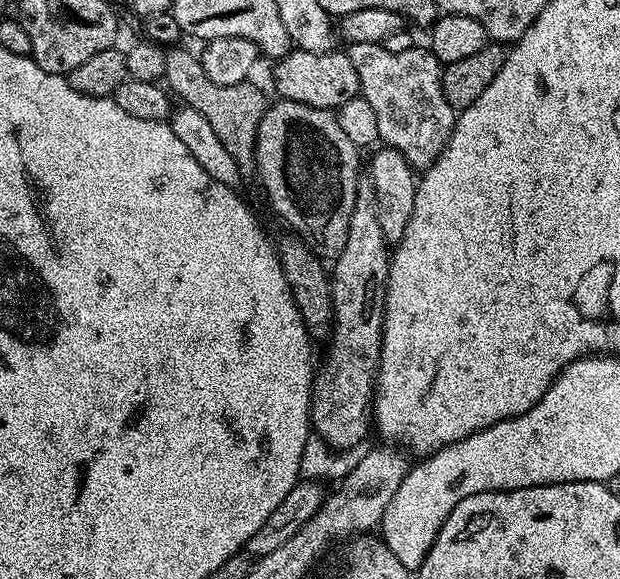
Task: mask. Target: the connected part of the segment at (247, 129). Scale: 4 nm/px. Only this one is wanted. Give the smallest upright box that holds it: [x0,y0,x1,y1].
[163,47,269,174]

